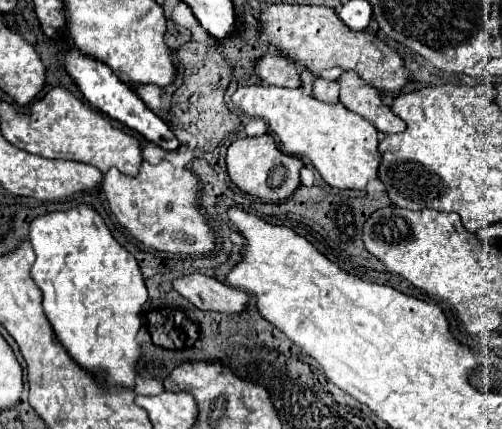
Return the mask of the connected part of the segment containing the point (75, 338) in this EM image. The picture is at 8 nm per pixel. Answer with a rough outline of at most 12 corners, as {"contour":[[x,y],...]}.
{"contour":[[92,205],[38,215],[44,313],[134,389],[148,291]]}

